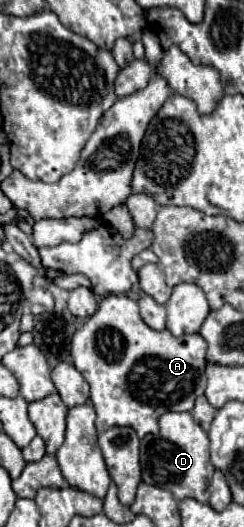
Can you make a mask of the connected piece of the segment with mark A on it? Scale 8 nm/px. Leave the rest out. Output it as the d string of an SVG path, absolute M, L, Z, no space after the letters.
M111 294L111 296L103 298L101 304L99 304L99 310L75 332L73 344L71 344L73 364L75 364L75 368L85 376L85 380L87 380L89 386L91 386L91 402L93 402L93 406L95 406L95 410L97 410L97 420L95 420L97 432L105 432L105 430L111 428L111 426L131 426L131 428L137 432L137 436L143 438L143 436L147 436L147 434L157 434L157 432L159 432L157 420L159 420L161 414L165 414L165 412L169 412L169 410L175 410L175 412L191 410L195 398L205 392L205 384L207 384L207 378L205 378L205 362L207 362L207 360L205 360L205 352L207 352L207 344L205 344L205 340L203 340L199 334L185 334L185 336L179 336L179 338L177 338L177 336L173 336L169 330L157 332L157 330L149 328L149 326L141 320L141 316L139 316L139 306L137 306L137 302L131 300L129 296L125 296L125 294Z

